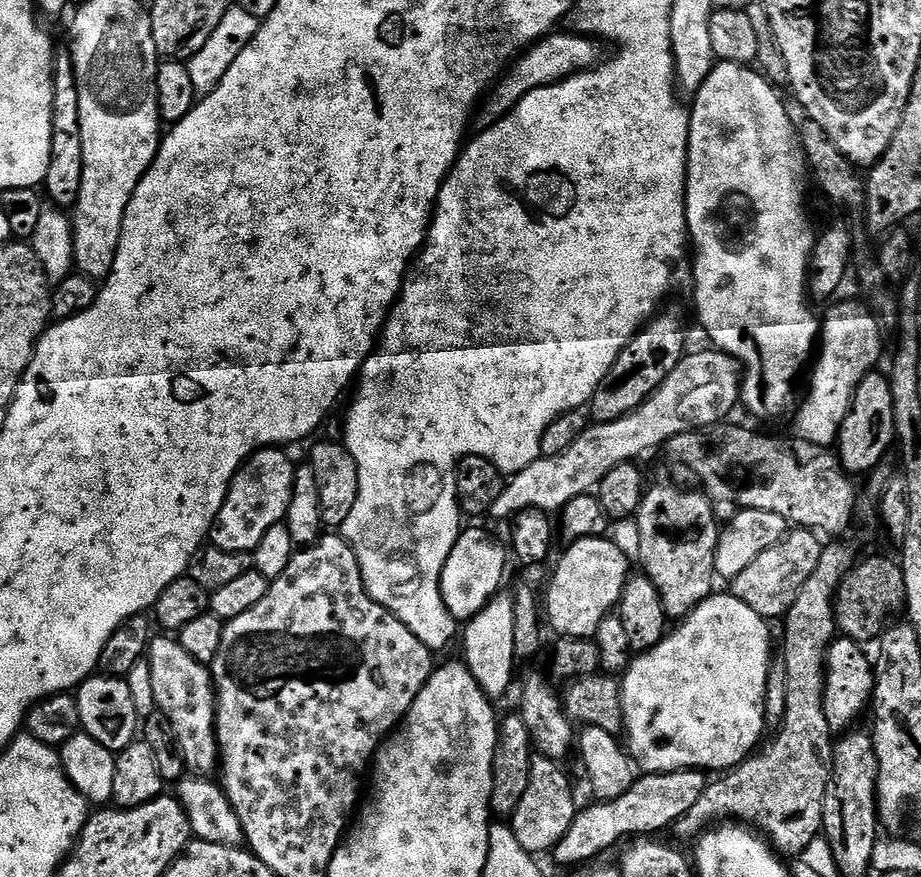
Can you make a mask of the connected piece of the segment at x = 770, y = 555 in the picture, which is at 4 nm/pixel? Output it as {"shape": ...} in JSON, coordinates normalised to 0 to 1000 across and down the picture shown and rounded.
{"shape":[[[860,604],[850,616],[846,616],[836,627],[823,632],[801,659],[793,664],[794,678],[800,680],[819,700],[835,709],[846,708],[856,701],[858,691],[866,683],[871,668],[875,668],[879,655],[888,650],[888,636],[893,636],[895,620],[891,612],[882,604]]]}

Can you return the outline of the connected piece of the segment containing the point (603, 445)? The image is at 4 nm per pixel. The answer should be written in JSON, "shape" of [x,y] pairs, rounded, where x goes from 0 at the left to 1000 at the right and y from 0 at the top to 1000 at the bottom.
{"shape":[[[781,399],[772,400],[748,400],[736,417],[732,417],[727,431],[723,431],[693,468],[664,482],[644,482],[615,518],[587,520],[571,531],[571,536],[559,539],[548,551],[541,572],[536,572],[533,592],[555,594],[566,584],[577,583],[607,586],[623,568],[650,558],[654,545],[658,545],[667,531],[694,526],[694,520],[711,511],[720,512],[736,495],[758,493],[789,480],[799,461],[801,465],[805,460],[806,421],[796,406]]]}

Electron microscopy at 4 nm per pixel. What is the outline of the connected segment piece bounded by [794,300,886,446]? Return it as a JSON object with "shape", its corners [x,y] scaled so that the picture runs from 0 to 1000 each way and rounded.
{"shape":[[[921,342],[917,347],[904,345],[899,361],[893,365],[888,405],[879,420],[882,434],[877,438],[873,457],[870,461],[868,457],[862,470],[863,496],[881,506],[903,509],[909,505],[912,487],[923,468],[929,441],[936,431],[940,431],[940,426],[945,426],[954,416],[951,414],[960,401],[962,383],[955,376],[954,366],[939,345],[928,344]]]}

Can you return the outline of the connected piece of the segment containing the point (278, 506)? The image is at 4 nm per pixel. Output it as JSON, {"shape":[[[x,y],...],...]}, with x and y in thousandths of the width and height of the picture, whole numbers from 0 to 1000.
{"shape":[[[303,510],[284,511],[277,515],[257,538],[248,555],[245,572],[230,600],[228,616],[233,624],[246,629],[277,631],[280,618],[298,600],[309,596],[315,582],[322,530]]]}

